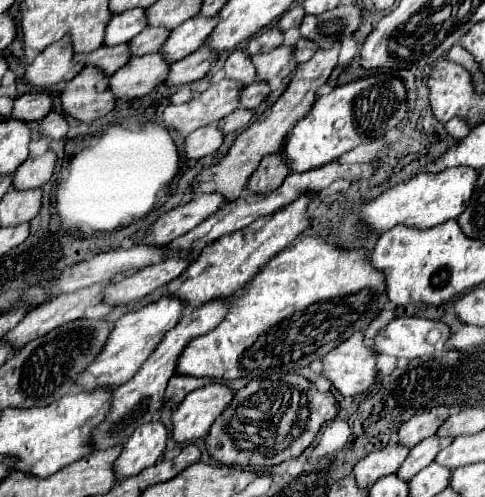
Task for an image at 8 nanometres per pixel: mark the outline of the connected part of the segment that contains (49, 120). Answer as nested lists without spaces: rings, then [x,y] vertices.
[[[49,112],[43,120],[37,122],[37,128],[41,134],[53,138],[53,140],[59,140],[59,138],[65,138],[67,136],[67,130],[69,130],[69,124],[65,120],[63,114],[59,112]]]

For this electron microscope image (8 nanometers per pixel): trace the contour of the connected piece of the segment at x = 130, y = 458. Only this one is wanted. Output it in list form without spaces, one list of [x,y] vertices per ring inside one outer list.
[[[161,422],[141,424],[137,432],[125,442],[123,452],[113,464],[115,480],[123,480],[127,476],[135,476],[141,470],[153,466],[165,452],[167,430]]]

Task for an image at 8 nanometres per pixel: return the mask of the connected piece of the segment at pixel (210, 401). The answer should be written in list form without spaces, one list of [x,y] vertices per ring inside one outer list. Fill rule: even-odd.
[[[207,384],[187,394],[171,416],[173,440],[189,442],[203,438],[205,432],[209,432],[215,418],[227,408],[231,398],[233,392],[223,384]]]

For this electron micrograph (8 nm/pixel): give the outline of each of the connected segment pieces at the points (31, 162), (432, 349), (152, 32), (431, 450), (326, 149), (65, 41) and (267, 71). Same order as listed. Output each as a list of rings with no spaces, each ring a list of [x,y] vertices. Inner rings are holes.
[[[47,150],[43,156],[29,156],[13,174],[13,188],[29,190],[49,182],[57,164],[57,154]]]
[[[397,316],[391,320],[379,334],[373,338],[373,352],[375,354],[391,354],[397,358],[437,358],[441,364],[455,364],[461,360],[461,354],[457,350],[445,348],[445,342],[449,338],[449,328],[439,320],[427,320],[427,318],[415,318],[415,316]]]
[[[145,28],[143,32],[139,32],[131,42],[131,54],[133,56],[143,56],[143,54],[151,54],[151,52],[157,52],[161,50],[161,46],[165,44],[165,40],[169,38],[169,32],[167,28]]]
[[[433,436],[433,438],[427,438],[425,442],[419,442],[417,446],[411,448],[407,460],[403,462],[403,466],[397,470],[397,476],[403,478],[403,480],[411,480],[419,470],[423,470],[425,466],[429,466],[435,456],[447,448],[449,444],[453,442],[453,438],[439,438],[439,436]]]
[[[375,74],[367,78],[359,78],[355,82],[343,84],[333,88],[329,94],[317,98],[311,106],[311,110],[289,130],[283,146],[283,160],[287,162],[291,172],[307,172],[313,168],[319,168],[321,164],[329,164],[335,158],[339,158],[343,152],[349,152],[357,148],[359,144],[383,138],[385,132],[393,130],[397,122],[401,122],[407,116],[407,100],[405,100],[405,84],[399,78],[393,78],[389,74]]]
[[[61,38],[59,42],[47,46],[33,64],[27,68],[25,80],[33,86],[55,86],[59,82],[67,82],[77,72],[81,72],[85,64],[75,64],[73,60],[73,44],[69,38]]]
[[[279,46],[271,52],[259,52],[253,56],[253,64],[259,80],[273,80],[277,76],[287,78],[297,68],[297,62],[293,60],[293,46]]]

